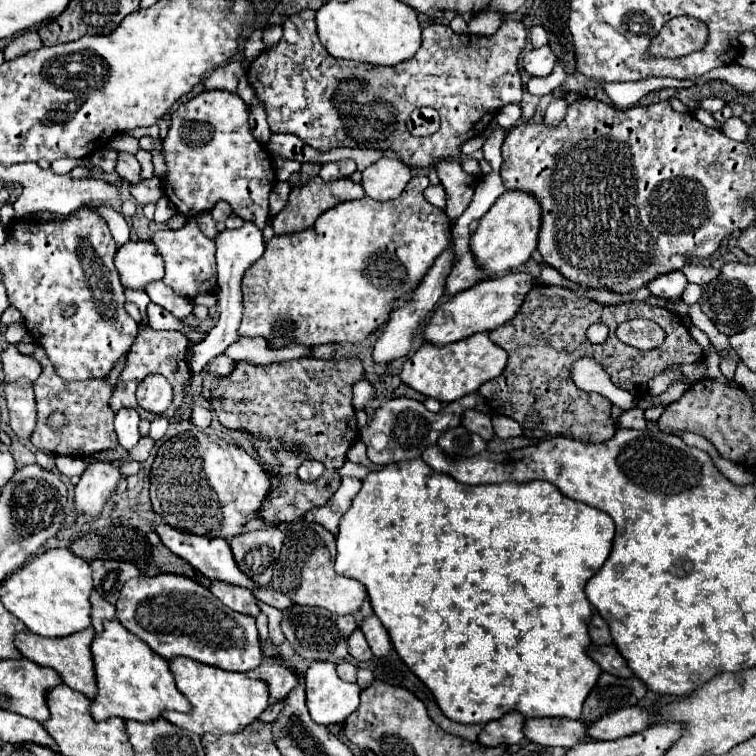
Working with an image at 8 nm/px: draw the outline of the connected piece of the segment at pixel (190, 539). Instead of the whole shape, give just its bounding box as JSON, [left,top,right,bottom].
[156,524,258,592]

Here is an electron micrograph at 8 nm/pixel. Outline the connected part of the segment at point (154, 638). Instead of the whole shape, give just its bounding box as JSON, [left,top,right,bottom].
[116,574,262,672]

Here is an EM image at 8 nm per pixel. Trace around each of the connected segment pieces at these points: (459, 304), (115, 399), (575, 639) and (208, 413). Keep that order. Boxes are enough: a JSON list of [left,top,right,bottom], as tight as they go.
[[424,272,534,344],[110,326,192,422],[336,460,614,724],[190,406,212,429]]

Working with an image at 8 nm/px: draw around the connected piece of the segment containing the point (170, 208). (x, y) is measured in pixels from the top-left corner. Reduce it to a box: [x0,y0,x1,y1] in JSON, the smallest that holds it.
[154,194,176,224]

